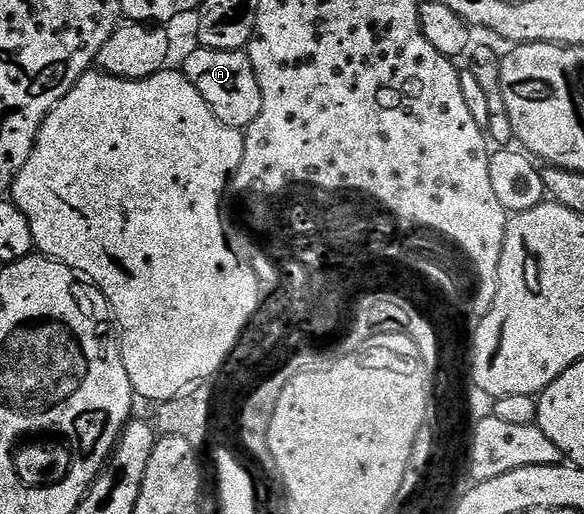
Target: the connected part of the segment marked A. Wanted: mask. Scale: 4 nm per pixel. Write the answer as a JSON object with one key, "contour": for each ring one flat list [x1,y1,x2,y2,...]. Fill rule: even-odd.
{"contour":[[200,48,187,60,182,74,201,92,201,100,209,104,213,116,234,130,246,131,257,116,261,116,261,84,257,84,257,72,253,72,251,57,242,50,209,50]]}

